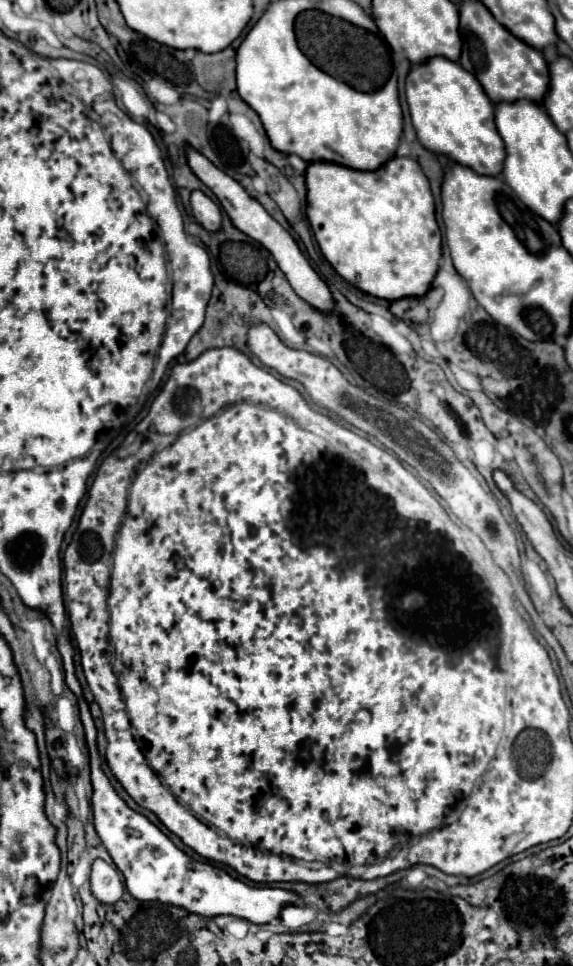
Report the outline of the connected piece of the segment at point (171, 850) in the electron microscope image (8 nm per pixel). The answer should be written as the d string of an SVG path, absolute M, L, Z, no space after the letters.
M82 721L82 723L90 751L90 769L94 787L92 795L94 827L98 837L102 839L102 845L110 853L112 861L122 871L126 879L126 889L134 899L178 905L204 917L234 915L256 925L276 921L284 907L298 903L298 895L294 891L278 887L248 887L246 883L230 877L226 871L212 867L208 863L192 861L188 855L184 855L156 825L152 825L144 815L132 811L118 797L118 793L110 785L110 779L102 771L102 761L96 747L94 721Z

